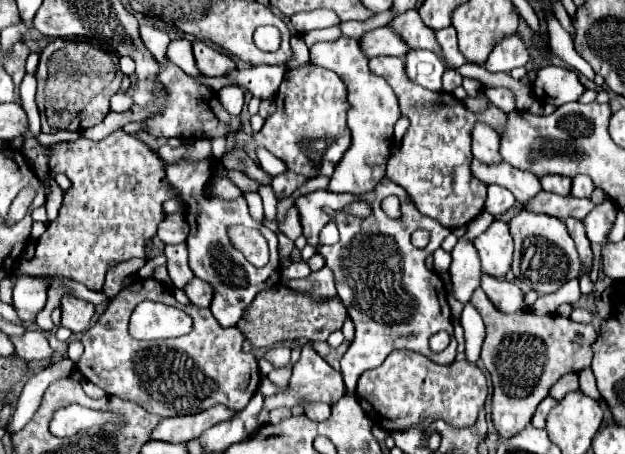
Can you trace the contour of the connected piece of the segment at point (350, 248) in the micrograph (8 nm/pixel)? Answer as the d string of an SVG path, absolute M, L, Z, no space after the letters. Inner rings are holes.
M382 178L376 188L372 192L366 192L362 196L354 196L354 194L334 194L330 190L320 190L320 192L312 192L312 194L306 194L306 196L300 196L296 200L296 208L300 210L300 218L302 218L302 228L304 228L304 236L308 240L308 244L316 246L318 244L318 234L320 230L326 226L328 222L328 214L324 212L324 206L332 208L332 210L338 210L336 212L336 224L340 228L340 242L334 244L334 246L318 246L318 254L324 256L326 260L326 266L334 272L336 276L336 290L338 290L338 296L340 300L344 302L344 306L348 308L348 314L354 322L354 328L356 328L356 338L352 340L352 344L348 346L346 354L342 356L340 360L340 372L342 372L342 378L344 378L344 384L346 384L346 392L354 392L356 390L356 382L360 378L362 372L370 370L370 368L376 368L380 366L386 356L394 350L414 350L426 358L432 358L432 362L438 362L440 366L448 366L454 362L456 358L456 340L452 336L452 324L450 320L442 314L442 308L440 308L440 302L438 302L438 290L434 288L432 284L432 278L434 278L434 272L430 272L426 266L424 266L424 260L428 254L432 254L436 248L440 248L442 240L450 234L450 230L446 226L442 226L438 220L434 218L426 218L424 214L418 212L418 208L414 206L414 202L410 200L410 196L404 192L402 186L394 184L392 180L388 178ZM388 194L396 194L400 198L400 208L402 208L402 218L400 220L392 220L388 218L382 208L380 208L380 202L382 198L386 198ZM354 200L366 200L368 204L372 204L372 214L364 220L360 218L354 218L354 216L348 216L344 212L340 212L346 204L354 202ZM414 230L426 230L430 232L430 242L424 250L418 250L412 246L410 242L410 236ZM440 330L446 330L452 338L450 338L450 346L440 352L440 354L434 354L428 346L428 338Z

